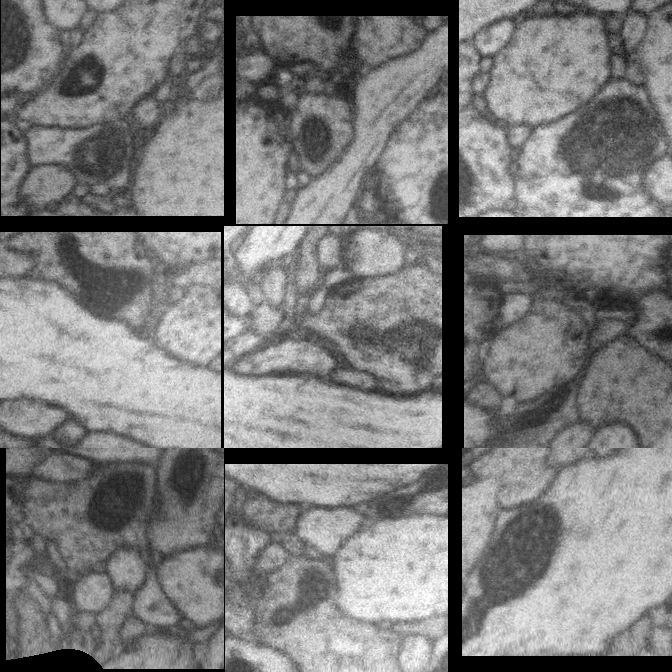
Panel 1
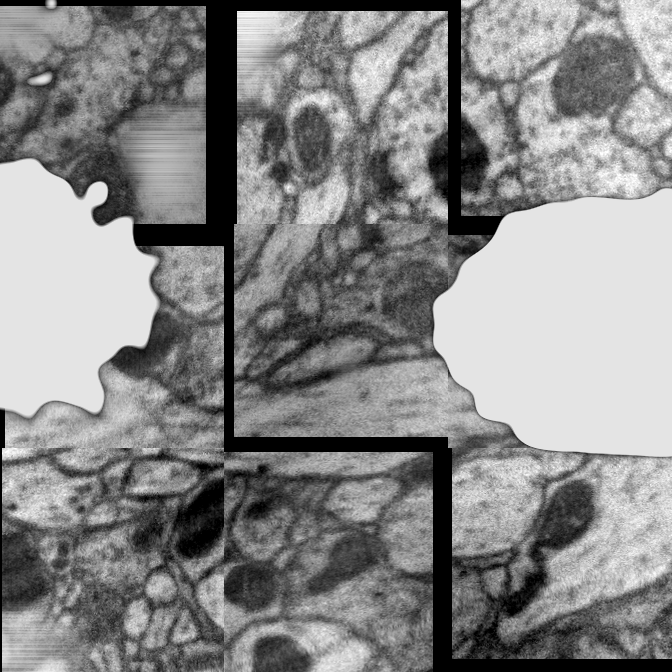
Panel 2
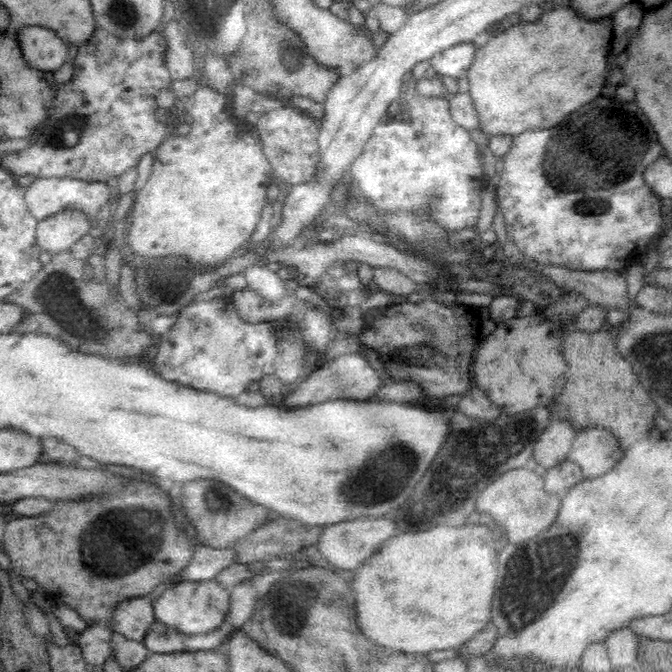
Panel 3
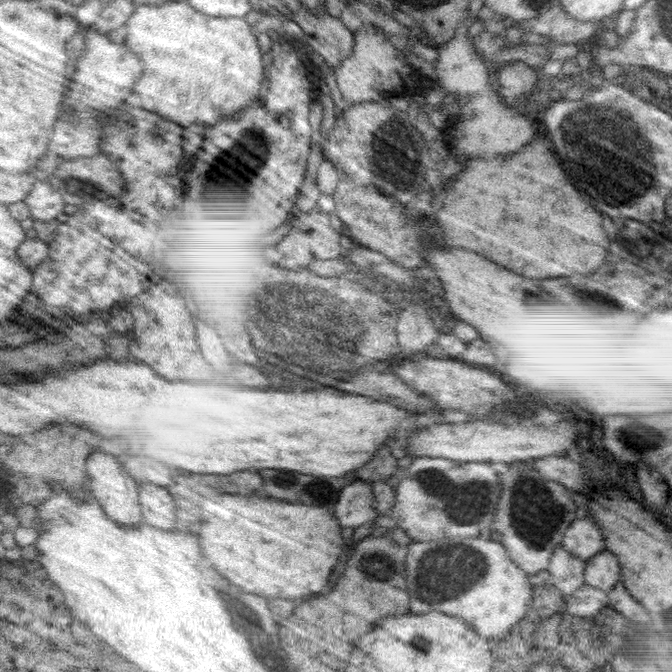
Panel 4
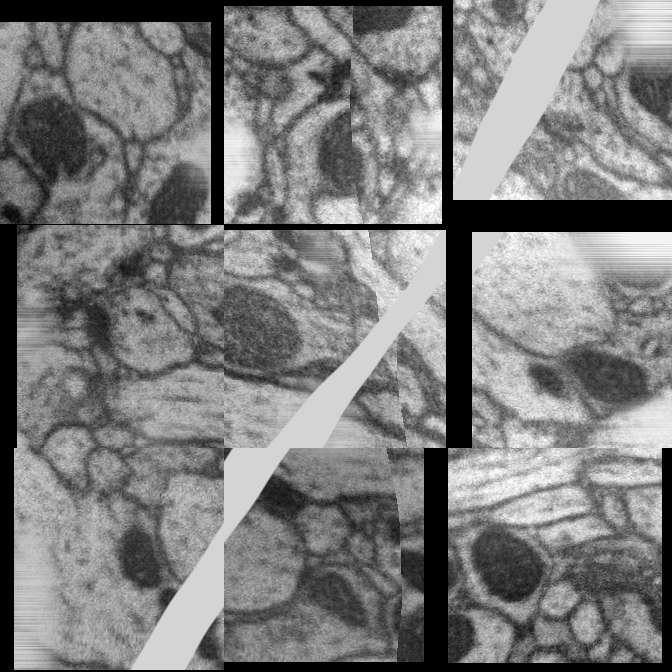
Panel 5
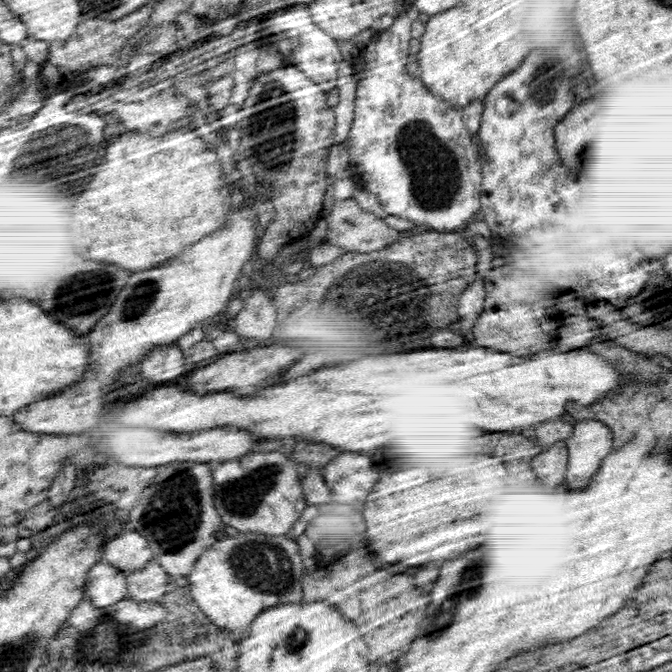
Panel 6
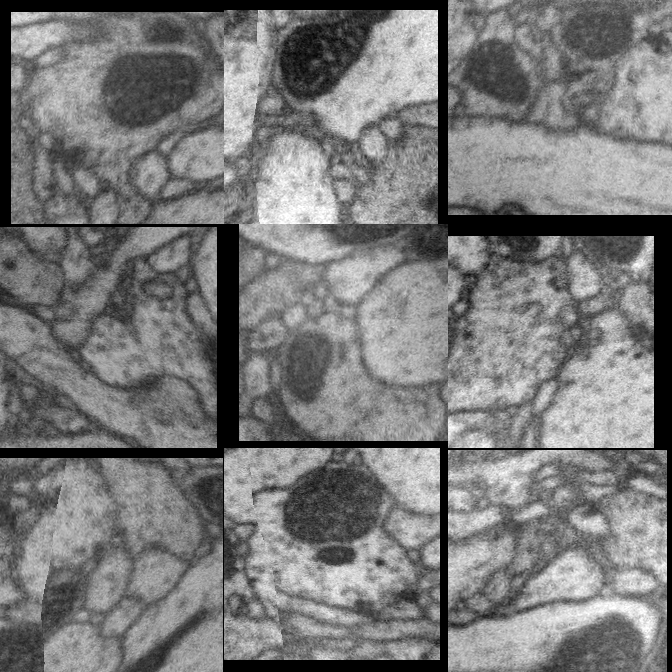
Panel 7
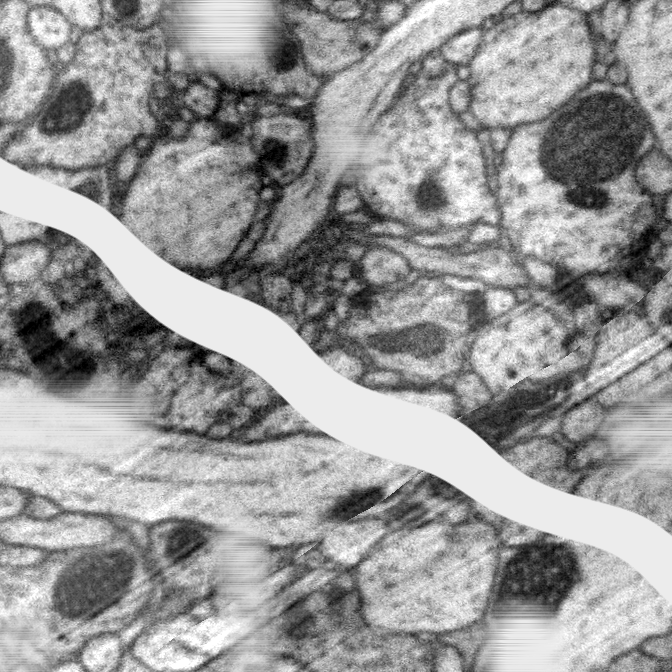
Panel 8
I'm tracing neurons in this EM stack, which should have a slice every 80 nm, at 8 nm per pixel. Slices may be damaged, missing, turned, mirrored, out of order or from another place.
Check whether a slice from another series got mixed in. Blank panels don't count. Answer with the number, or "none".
none

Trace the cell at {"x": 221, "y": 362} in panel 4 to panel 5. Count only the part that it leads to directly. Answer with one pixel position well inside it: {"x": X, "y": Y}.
{"x": 173, "y": 306}

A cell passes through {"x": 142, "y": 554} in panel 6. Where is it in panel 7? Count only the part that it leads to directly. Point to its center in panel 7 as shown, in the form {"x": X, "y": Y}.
{"x": 149, "y": 172}

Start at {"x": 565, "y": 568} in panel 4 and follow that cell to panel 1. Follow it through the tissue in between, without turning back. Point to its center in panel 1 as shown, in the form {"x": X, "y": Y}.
{"x": 109, "y": 622}

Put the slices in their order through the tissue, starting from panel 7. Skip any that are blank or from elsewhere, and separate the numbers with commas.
7, 3, 8, 1, 2, 5, 6, 4

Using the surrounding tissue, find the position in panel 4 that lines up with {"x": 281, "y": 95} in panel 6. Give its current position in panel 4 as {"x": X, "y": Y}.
{"x": 388, "y": 125}

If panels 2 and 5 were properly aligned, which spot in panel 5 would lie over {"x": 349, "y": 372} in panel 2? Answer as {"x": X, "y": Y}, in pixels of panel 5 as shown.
{"x": 379, "y": 424}

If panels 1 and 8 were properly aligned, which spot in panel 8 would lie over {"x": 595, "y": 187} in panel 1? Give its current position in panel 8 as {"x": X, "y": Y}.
{"x": 577, "y": 191}

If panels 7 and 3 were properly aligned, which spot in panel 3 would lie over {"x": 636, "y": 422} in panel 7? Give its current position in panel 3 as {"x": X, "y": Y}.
{"x": 226, "y": 206}

